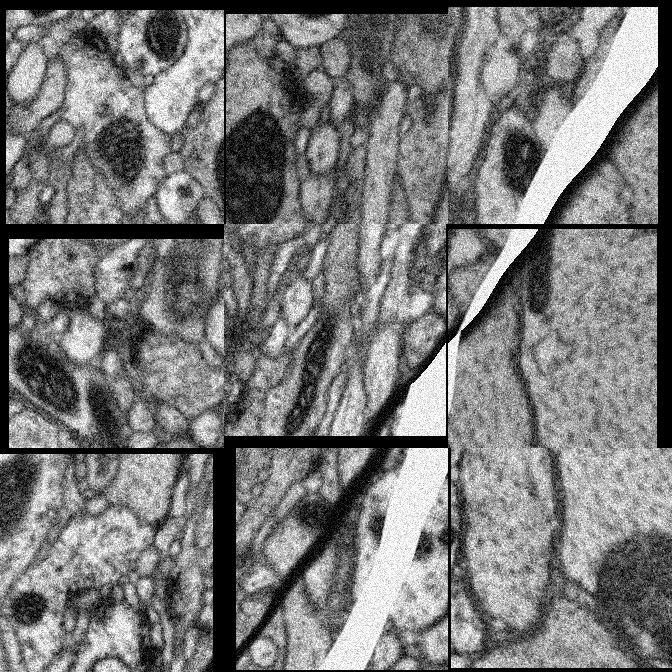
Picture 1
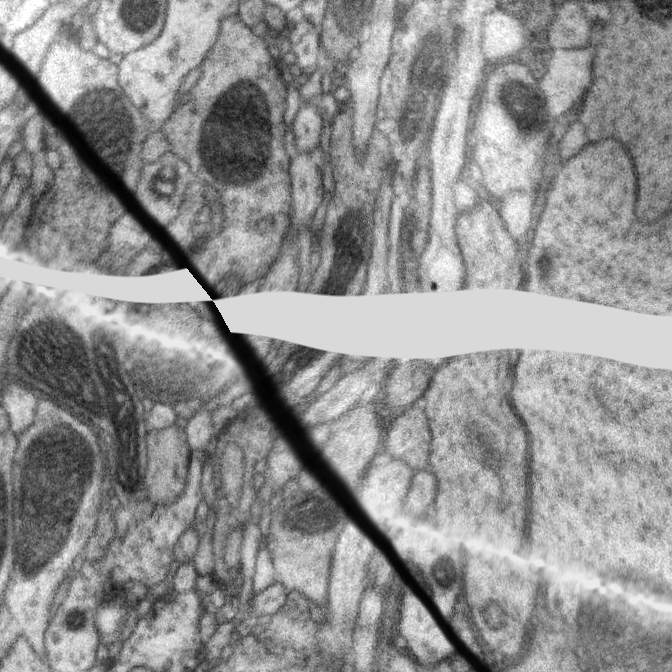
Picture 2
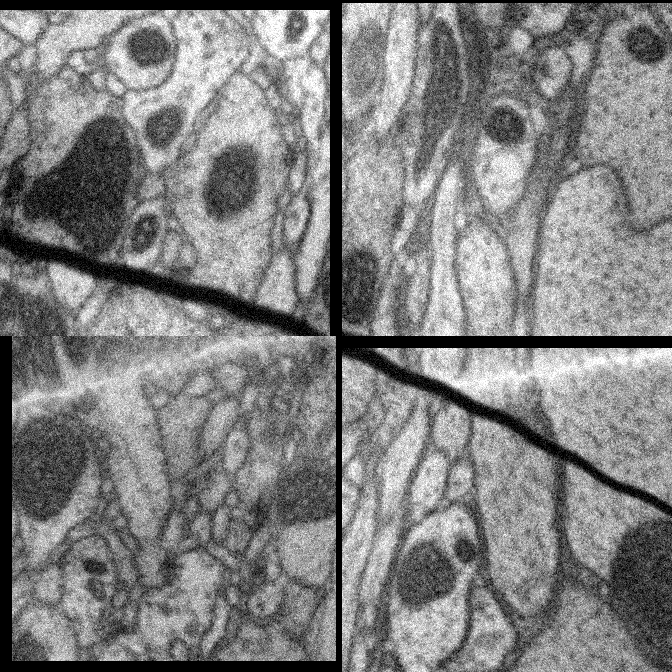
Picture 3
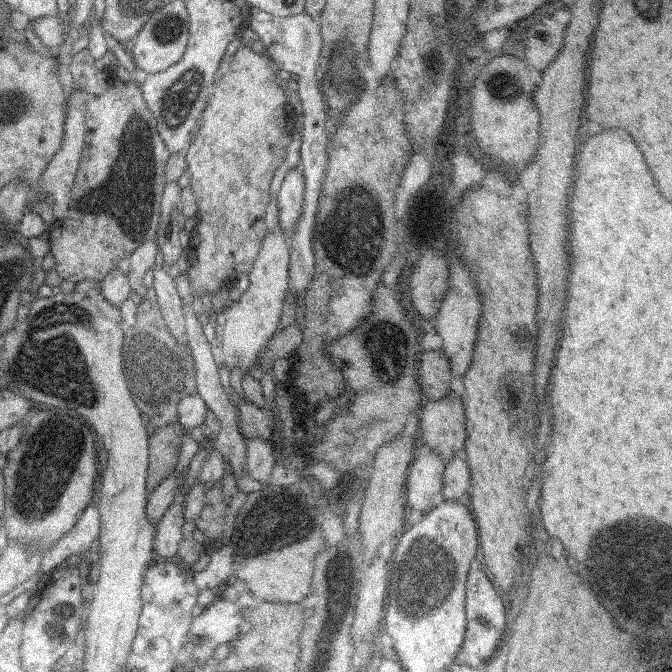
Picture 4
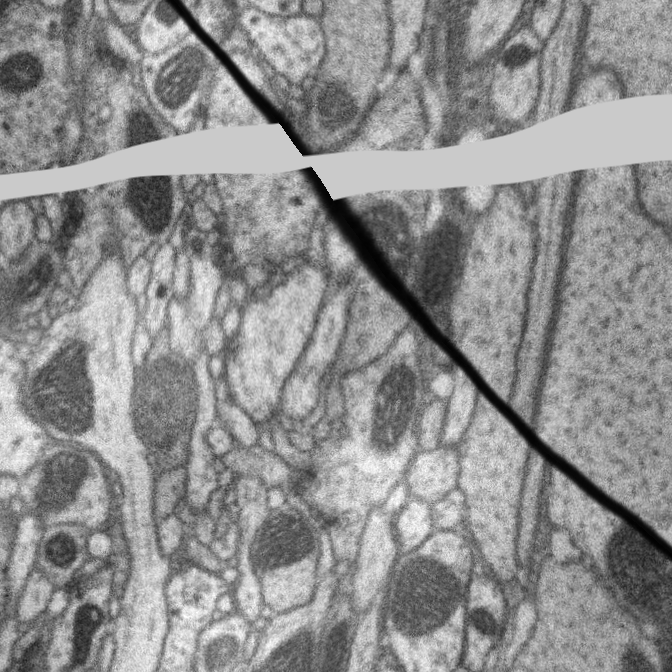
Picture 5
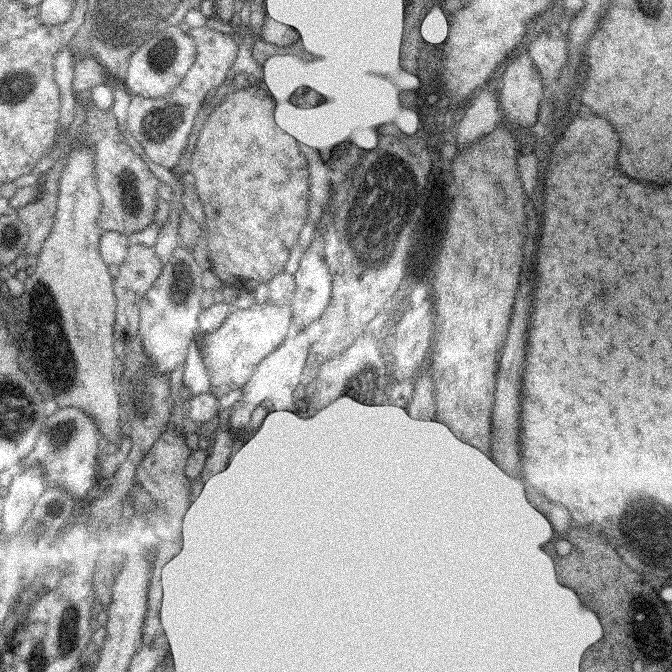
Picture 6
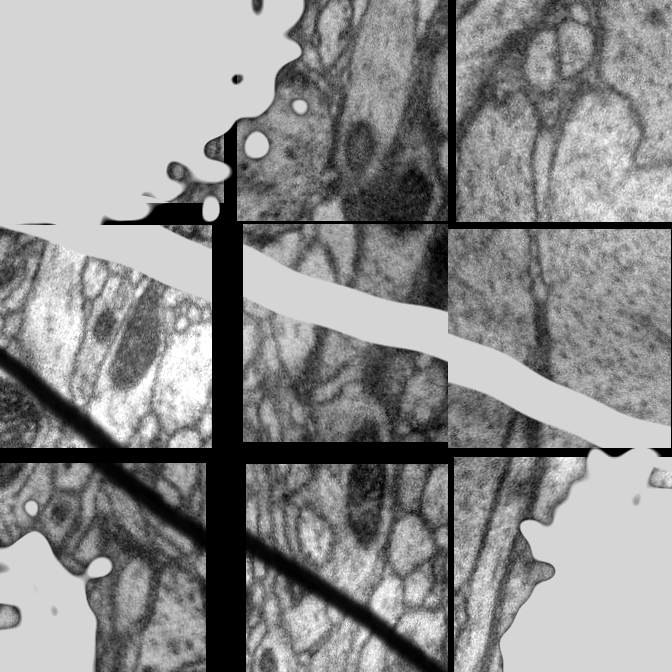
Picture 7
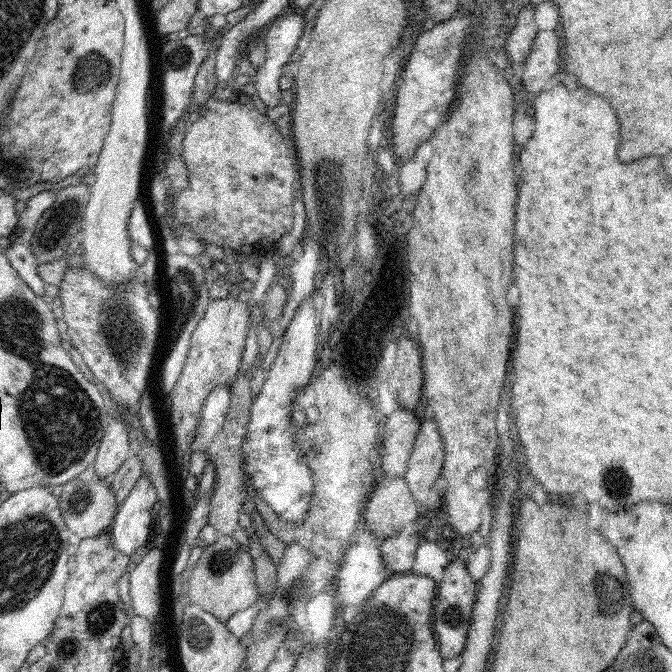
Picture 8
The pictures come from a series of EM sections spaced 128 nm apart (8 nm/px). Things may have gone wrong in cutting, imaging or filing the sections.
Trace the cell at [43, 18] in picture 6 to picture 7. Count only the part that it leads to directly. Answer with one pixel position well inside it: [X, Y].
[54, 328]

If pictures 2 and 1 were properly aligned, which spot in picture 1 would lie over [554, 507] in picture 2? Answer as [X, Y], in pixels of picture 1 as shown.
[573, 468]

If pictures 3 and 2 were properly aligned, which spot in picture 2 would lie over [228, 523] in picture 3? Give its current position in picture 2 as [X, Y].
[214, 548]

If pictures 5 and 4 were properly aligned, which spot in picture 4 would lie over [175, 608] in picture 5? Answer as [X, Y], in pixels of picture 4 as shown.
[152, 604]

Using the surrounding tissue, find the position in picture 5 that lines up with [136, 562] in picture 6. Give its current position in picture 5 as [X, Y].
[146, 584]

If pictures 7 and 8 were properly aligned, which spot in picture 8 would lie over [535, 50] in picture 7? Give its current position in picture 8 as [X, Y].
[515, 56]

